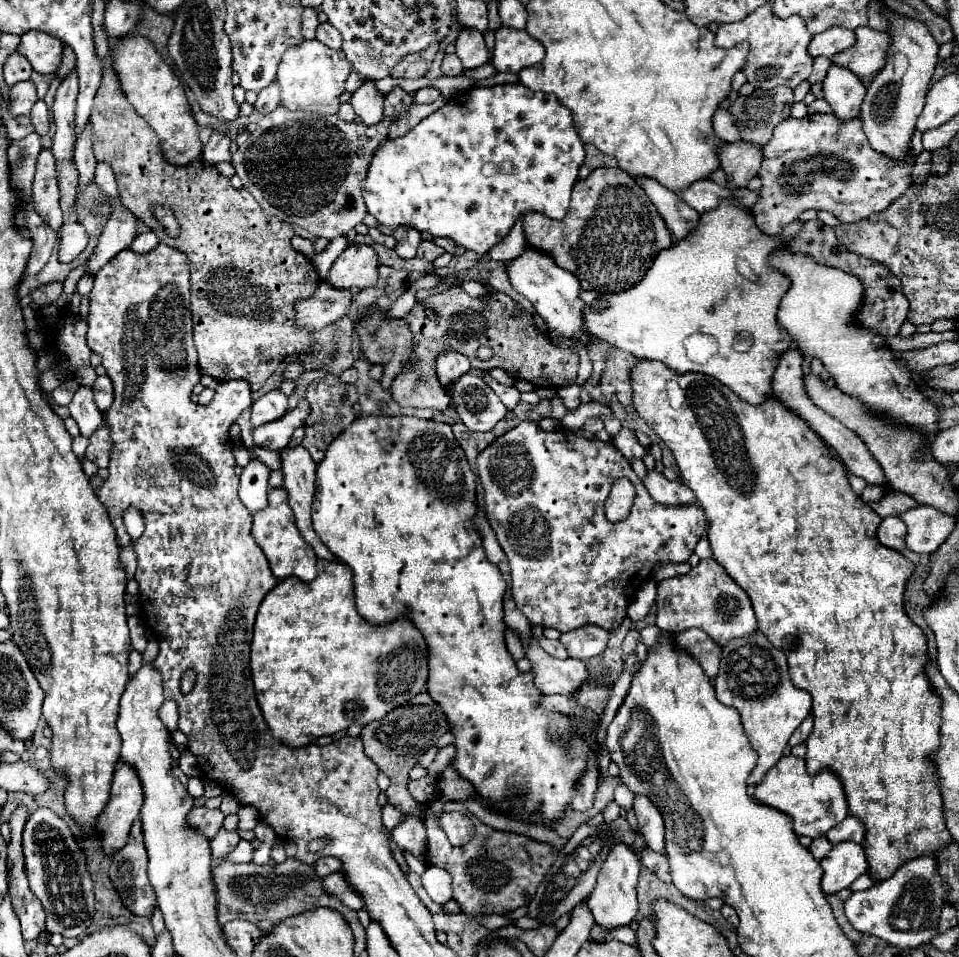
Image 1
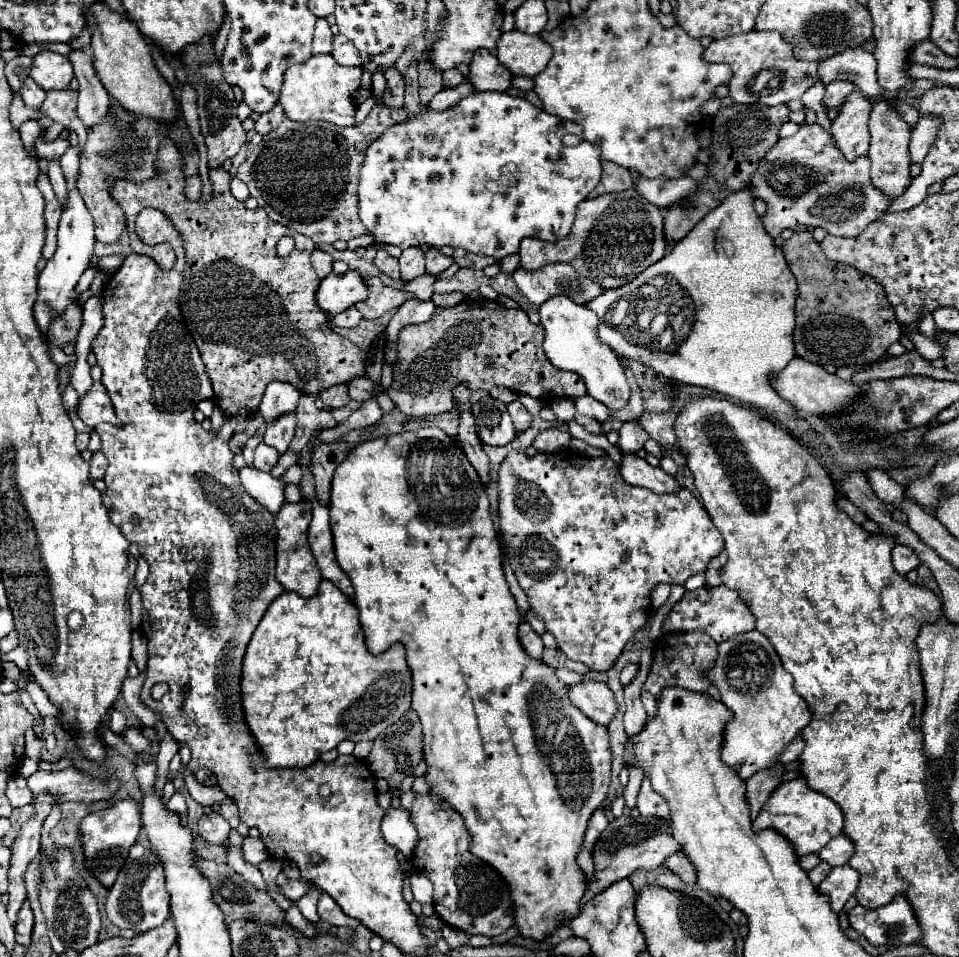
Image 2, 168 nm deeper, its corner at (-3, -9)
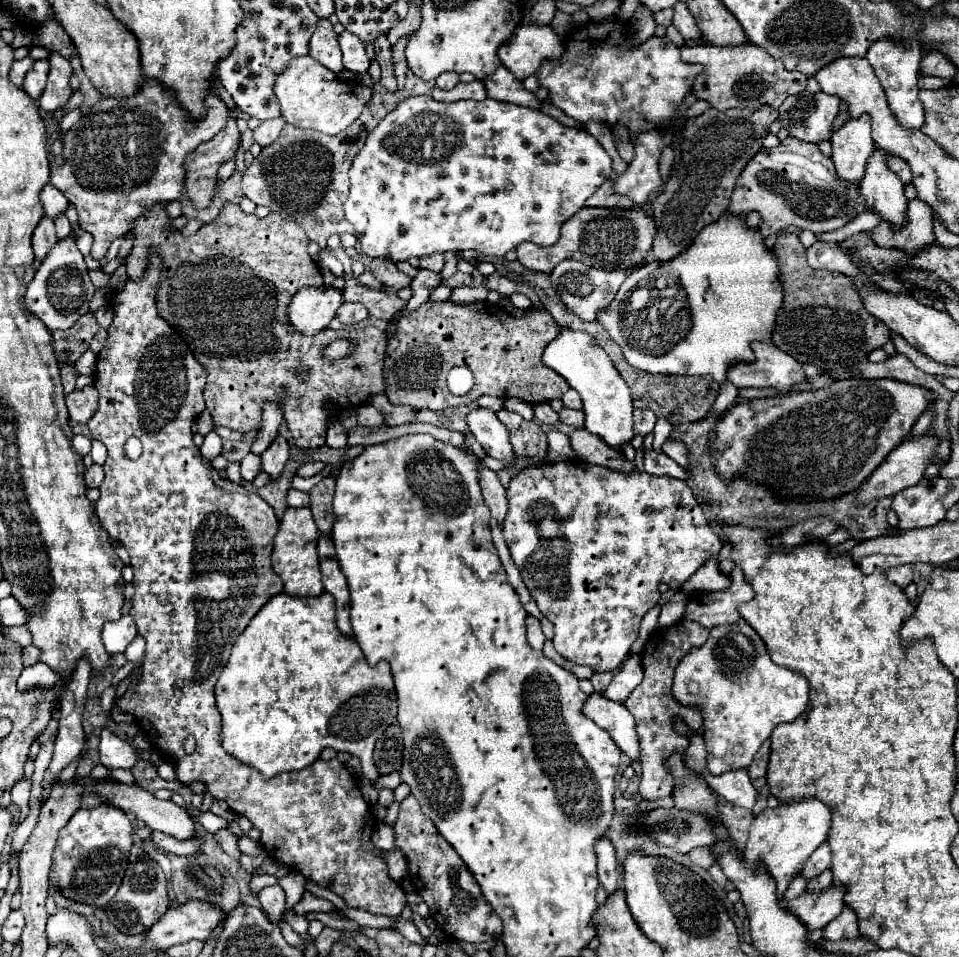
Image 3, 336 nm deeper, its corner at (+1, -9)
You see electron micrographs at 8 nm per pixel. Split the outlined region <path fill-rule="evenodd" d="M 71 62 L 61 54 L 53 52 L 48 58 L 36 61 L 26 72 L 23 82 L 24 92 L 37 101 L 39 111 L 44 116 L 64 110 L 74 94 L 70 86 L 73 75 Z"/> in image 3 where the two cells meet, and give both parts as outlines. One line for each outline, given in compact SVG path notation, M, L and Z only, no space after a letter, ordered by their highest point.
M57 52L50 54L49 61L51 61L51 68L46 87L42 91L42 96L37 100L39 111L44 116L50 116L57 110L64 110L74 94L70 86L70 77L73 75L71 62Z
M48 58L36 61L32 68L26 72L26 77L23 82L24 92L32 98L32 101L39 100L42 96L42 91L46 87L47 77L51 68L51 61Z

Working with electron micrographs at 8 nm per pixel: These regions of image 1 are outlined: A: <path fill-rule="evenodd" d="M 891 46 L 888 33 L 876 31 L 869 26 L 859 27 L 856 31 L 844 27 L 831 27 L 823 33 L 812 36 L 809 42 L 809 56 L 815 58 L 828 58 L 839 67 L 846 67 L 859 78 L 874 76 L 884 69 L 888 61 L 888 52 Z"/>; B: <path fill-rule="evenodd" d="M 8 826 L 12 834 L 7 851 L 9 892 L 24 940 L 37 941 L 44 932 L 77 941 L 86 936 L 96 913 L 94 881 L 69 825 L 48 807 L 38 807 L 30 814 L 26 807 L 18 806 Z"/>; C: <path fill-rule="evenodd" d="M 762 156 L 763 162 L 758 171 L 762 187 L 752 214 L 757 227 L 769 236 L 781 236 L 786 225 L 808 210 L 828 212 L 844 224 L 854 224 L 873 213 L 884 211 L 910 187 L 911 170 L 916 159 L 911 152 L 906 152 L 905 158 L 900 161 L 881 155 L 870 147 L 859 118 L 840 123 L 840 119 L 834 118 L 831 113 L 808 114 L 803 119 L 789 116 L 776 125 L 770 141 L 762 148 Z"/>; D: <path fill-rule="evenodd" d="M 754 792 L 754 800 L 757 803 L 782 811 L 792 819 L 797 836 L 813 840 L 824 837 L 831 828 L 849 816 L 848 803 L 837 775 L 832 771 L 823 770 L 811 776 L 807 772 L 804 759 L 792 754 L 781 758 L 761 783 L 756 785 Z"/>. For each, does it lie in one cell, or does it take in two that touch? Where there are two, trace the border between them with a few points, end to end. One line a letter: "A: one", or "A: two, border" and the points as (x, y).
A: two, border (854, 31), (856, 40), (852, 45), (834, 54), (829, 59)
B: two, border (30, 814), (21, 831), (24, 873), (32, 894), (44, 912), (46, 931)
C: one
D: one

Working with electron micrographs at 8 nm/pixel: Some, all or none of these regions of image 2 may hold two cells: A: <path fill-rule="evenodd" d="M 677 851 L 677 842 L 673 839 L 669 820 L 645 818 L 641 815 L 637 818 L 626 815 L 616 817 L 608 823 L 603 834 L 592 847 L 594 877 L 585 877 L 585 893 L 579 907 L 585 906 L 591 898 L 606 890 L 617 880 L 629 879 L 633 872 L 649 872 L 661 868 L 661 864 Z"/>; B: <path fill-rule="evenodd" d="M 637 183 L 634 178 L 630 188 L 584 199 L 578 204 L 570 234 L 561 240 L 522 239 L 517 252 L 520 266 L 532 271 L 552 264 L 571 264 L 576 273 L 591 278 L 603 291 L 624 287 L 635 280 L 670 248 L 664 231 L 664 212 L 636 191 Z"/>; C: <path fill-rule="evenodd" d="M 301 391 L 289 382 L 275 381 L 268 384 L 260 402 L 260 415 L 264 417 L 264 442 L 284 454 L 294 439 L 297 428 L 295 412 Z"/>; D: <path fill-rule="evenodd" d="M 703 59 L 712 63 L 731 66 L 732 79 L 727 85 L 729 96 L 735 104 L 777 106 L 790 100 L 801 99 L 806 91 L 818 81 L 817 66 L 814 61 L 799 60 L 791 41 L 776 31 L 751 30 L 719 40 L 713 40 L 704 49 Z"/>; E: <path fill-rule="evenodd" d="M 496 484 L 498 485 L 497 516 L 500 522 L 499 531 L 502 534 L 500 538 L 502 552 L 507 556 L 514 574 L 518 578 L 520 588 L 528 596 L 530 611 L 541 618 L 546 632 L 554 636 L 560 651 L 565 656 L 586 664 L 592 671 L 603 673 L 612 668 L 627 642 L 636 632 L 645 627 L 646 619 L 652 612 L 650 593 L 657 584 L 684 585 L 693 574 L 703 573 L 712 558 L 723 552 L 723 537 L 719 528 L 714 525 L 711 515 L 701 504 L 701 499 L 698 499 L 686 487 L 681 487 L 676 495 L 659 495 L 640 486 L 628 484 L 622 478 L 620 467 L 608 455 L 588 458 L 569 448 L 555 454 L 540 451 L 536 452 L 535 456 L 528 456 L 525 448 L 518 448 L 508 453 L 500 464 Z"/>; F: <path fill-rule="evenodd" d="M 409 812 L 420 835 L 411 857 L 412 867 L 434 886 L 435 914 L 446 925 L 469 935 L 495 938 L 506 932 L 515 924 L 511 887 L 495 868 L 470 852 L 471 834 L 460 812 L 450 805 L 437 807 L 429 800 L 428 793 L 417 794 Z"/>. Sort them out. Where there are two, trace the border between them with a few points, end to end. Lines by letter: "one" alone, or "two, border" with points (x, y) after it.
A: one
B: one
C: two, border (294, 411), (281, 413), (266, 424)
D: one
E: one
F: one

